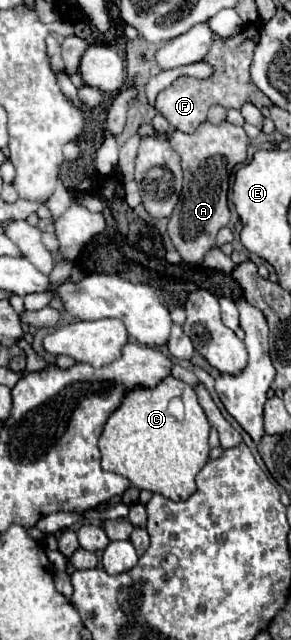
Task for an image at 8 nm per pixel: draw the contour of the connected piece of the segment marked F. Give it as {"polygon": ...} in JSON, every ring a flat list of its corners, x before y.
{"polygon":[[254,24,244,26,236,36,230,38,222,38,218,34,214,34,212,46,208,50,208,54,204,56,204,62,208,62,214,72,212,76,200,80,200,78,192,78,192,76,180,76,176,78,166,90,162,90,156,98,156,110,170,122,172,128,192,134,202,122,206,122,206,114,210,106,224,106,224,108,242,108,246,102,254,104,256,108,264,108,264,106,272,106,272,102,250,82,250,58,252,58,252,50,258,44,260,38,260,30]]}

